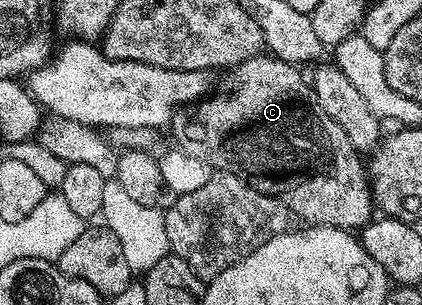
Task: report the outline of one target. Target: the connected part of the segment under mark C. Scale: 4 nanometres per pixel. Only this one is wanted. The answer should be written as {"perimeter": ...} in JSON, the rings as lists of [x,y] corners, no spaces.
{"perimeter":[[[273,55],[249,57],[248,60],[237,66],[235,73],[238,74],[235,75],[234,82],[231,83],[226,97],[210,95],[197,102],[193,108],[183,107],[179,109],[170,119],[169,132],[174,132],[174,141],[182,148],[179,150],[185,156],[200,159],[204,164],[210,166],[211,170],[231,173],[240,179],[244,179],[256,191],[260,191],[269,197],[275,197],[280,203],[284,203],[284,207],[288,207],[297,220],[298,217],[302,220],[299,222],[305,223],[307,226],[323,225],[324,227],[336,227],[337,229],[349,229],[351,231],[361,230],[362,226],[369,223],[376,213],[374,196],[370,193],[367,168],[364,166],[363,158],[362,161],[358,158],[361,157],[359,150],[354,149],[352,143],[347,142],[348,135],[344,135],[342,128],[322,110],[314,94],[311,82],[307,78],[306,81],[302,78],[302,71],[299,66],[290,65]]]}

